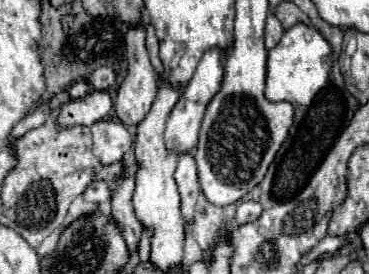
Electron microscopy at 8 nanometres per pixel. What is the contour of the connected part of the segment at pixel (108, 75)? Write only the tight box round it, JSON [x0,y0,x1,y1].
[91,67,115,89]

